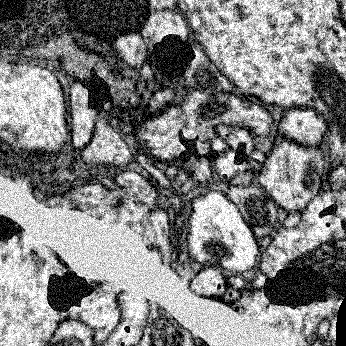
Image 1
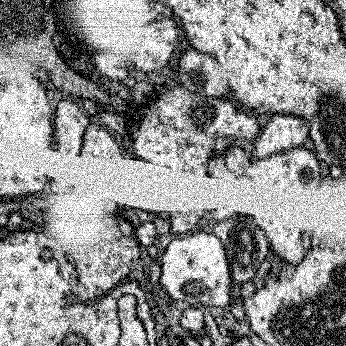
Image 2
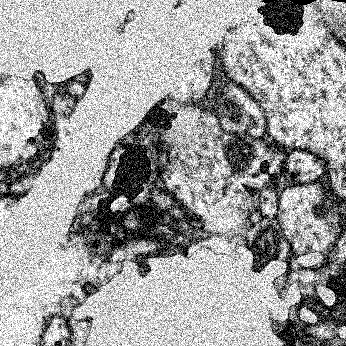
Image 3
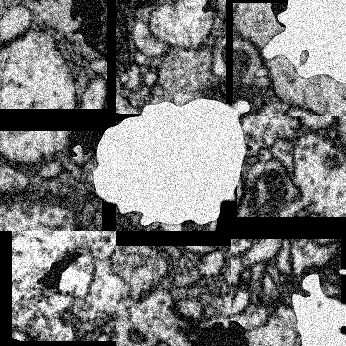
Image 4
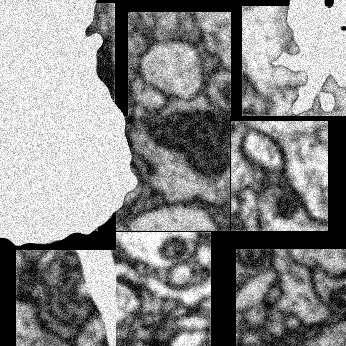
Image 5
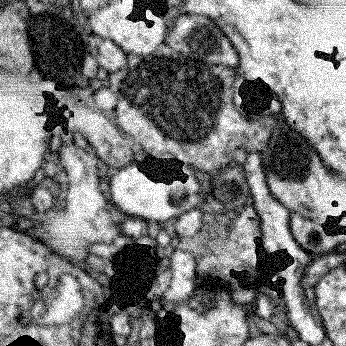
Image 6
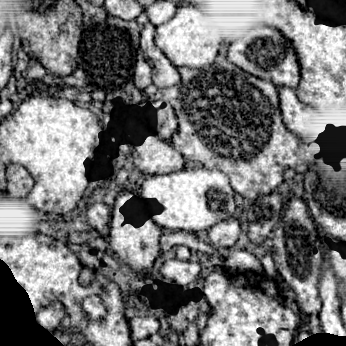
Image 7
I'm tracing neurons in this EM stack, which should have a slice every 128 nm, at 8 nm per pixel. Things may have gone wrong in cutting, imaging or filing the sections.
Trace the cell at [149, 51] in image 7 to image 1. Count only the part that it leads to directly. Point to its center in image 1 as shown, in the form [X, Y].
[132, 48]

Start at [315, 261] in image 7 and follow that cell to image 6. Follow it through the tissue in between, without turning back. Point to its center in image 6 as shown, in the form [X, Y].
[245, 243]

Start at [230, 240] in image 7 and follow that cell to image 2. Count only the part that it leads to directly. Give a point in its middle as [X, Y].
[193, 320]

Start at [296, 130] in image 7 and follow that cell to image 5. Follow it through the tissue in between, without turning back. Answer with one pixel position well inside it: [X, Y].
[264, 152]

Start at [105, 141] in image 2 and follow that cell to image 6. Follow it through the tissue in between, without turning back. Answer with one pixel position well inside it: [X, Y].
[111, 147]

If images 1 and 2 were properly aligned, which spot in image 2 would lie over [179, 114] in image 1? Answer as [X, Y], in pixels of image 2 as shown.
[172, 112]

